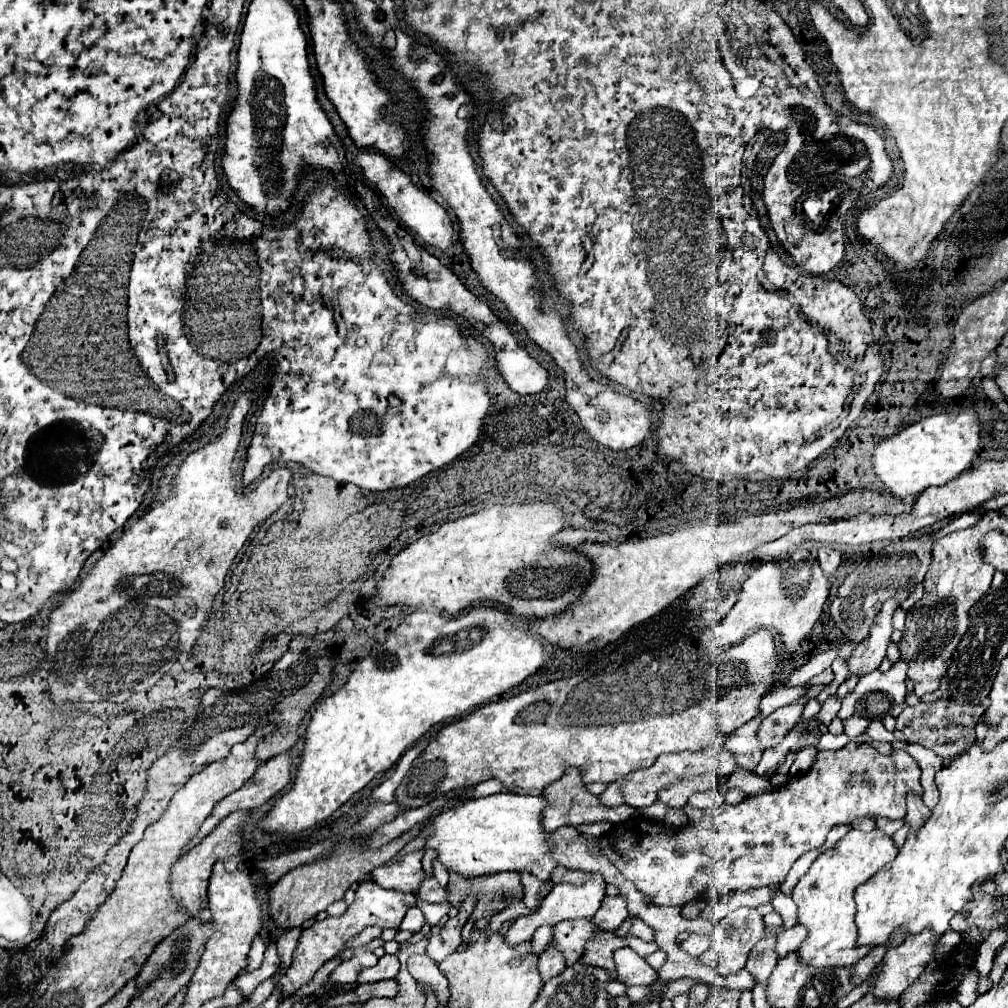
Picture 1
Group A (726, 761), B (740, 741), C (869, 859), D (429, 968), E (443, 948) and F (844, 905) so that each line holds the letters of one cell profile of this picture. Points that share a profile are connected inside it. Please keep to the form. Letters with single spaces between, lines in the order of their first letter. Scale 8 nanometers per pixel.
A
B
C F
D
E

